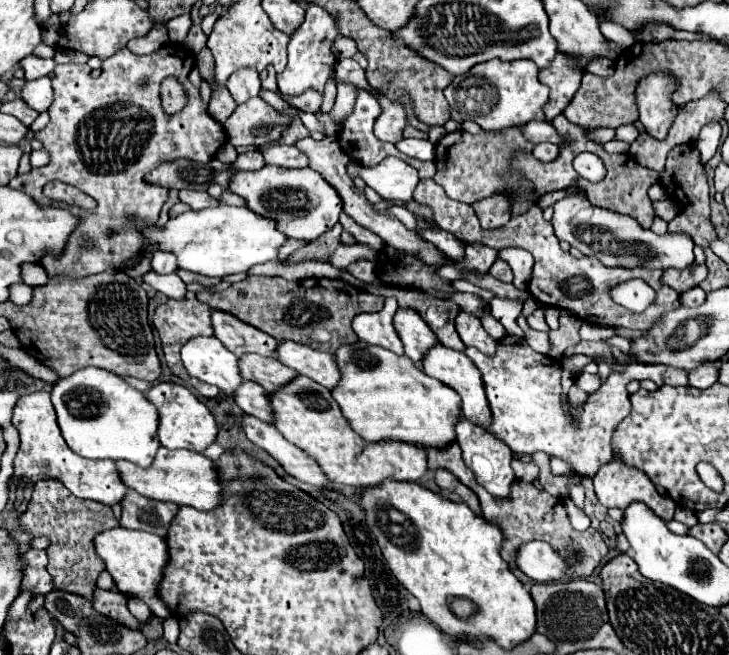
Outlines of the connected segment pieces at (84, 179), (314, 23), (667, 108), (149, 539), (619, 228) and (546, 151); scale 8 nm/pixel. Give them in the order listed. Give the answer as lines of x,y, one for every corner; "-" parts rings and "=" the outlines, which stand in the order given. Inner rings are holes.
168,44
168,46
162,46
158,52
152,52
152,54
148,54
148,56
136,56
136,54
132,54
128,48
122,48
122,52
116,52
114,56
110,56
108,60
104,60
104,64
102,64
102,74
100,74
98,78
92,78
92,76
90,76
90,66
88,66
88,64
58,64
58,66
54,68
54,74
52,74
54,102
52,102
52,106
50,106
50,110
48,110
48,112
50,112
50,122
48,122
46,128
34,132
34,138
40,140
40,142
44,144
44,150
50,154
50,162
48,162
46,166
42,166
42,168
32,168
32,170
30,170
28,174
24,174
24,176
12,178
8,186
14,188
14,190
20,190
20,192
24,192
24,194
30,194
30,198
36,200
40,206
44,204
44,202
42,202
42,188
44,188
44,184
48,184
48,182
52,182
52,180
62,180
62,182
68,182
68,184
76,186
78,190
90,194
90,196
98,202
98,210
92,212
92,214
84,214
84,216
94,216
94,218
98,218
98,226
104,230
104,238
102,238
102,240
98,240
98,238
92,240
94,246
88,248
88,250
82,250
82,242
80,242
82,238
78,236
78,242
72,242
72,240
70,240
70,244
66,244
66,252
62,252
62,256
42,256
42,266
46,268
48,276
64,274
64,276
82,278
82,276
90,276
90,274
104,272
104,270
108,270
108,268
124,268
122,264
134,260
134,258
138,258
138,256
142,256
142,254
146,252
146,250
142,248
142,236
140,236
142,232
138,232
138,228
134,228
134,224
138,224
138,222
154,224
154,222
158,220
158,214
160,214
164,202
168,200
168,190
166,190
166,188
156,186
156,184
146,184
146,178
144,178
146,172
158,168
158,164
164,164
166,160
182,160
182,158
184,158
184,160
194,160
194,162
208,162
210,158
214,158
214,154
218,152
218,148
226,142
226,134
224,134
222,124
216,122
216,120
208,114
208,108
200,102
200,94
198,94
196,86
192,86
192,84
188,82
188,74
190,74
192,68
194,68
194,54
188,52
188,50
184,50
182,46
170,46
170,44
-
168,76
174,76
174,78
182,80
182,86
186,88
186,108
182,108
182,112
176,112
174,116
166,116
166,114
162,112
160,100
158,100
158,84
162,84
162,80
168,78
-
110,230
114,230
114,236
106,236
106,232
110,232
=
312,6
306,10
304,22
294,30
294,34
290,34
288,66
282,74
278,74
278,88
284,96
300,96
310,88
314,88
316,92
324,92
324,84
336,64
332,46
338,36
338,20
330,12
326,12
322,6
=
650,72
650,76
644,76
636,86
636,104
640,112
640,122
644,124
646,132
658,140
662,140
672,122
678,116
678,106
672,102
672,94
678,90
678,78
672,72
=
122,526
112,528
112,530
104,530
94,538
94,548
98,552
98,556
104,560
106,570
112,574
116,588
132,598
140,598
144,600
150,610
154,612
154,616
158,618
168,618
170,610
166,608
166,604
156,596
156,588
158,582
162,578
162,568
168,562
168,546
164,542
164,538
154,536
150,532
142,532
142,530
126,530
=
570,194
554,204
552,216
554,234
558,240
566,240
572,248
580,250
584,256
598,258
604,266
622,266
622,268
658,268
658,270
686,270
694,264
694,240
684,232
664,236
654,234
652,230
642,228
630,216
618,216
606,208
594,208
584,194
=
542,142
542,144
536,144
536,146
534,146
532,154
534,154
540,162
550,162
550,160
554,160
554,158
558,156
558,146
556,146
556,144
546,144
546,142

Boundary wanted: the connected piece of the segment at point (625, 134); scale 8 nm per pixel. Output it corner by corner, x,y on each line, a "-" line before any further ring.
628,124
628,126
620,126
620,128
616,128
616,136
614,136
616,140
622,140
622,142
626,142
626,144
632,144
636,138
638,138
638,130
632,126
632,124

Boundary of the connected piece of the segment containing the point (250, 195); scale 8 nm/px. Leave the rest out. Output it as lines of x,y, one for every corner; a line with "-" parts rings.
268,164
258,172
234,172
230,180
230,192
242,196
246,206
256,214
274,218
278,228
286,232
288,238
316,240
324,232
332,230
342,214
342,198
338,192
334,192
334,186
326,184
324,176
312,168
292,170

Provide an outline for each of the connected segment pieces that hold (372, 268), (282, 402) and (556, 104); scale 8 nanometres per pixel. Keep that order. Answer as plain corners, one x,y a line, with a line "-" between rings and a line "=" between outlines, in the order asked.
358,260
358,262
350,264
346,270
348,270
352,276
356,276
356,278
360,278
360,280
364,280
364,282
374,282
374,280
378,278
378,274
376,274
376,264
370,262
370,260
=
296,376
294,380
278,388
274,394
268,394
268,400
274,412
274,426
278,428
278,432
288,442
302,448
308,456
314,456
326,478
332,482
348,484
354,488
374,486
380,484
384,478
416,482
426,470
426,454
418,446
402,444
402,440
362,440
342,416
330,390
322,388
322,384
306,376
=
556,52
554,60
550,62
550,68
540,70
540,80
550,86
550,100
544,106
544,114
548,120
562,114
574,92
580,88
582,68
572,62
574,56
560,56
560,52

